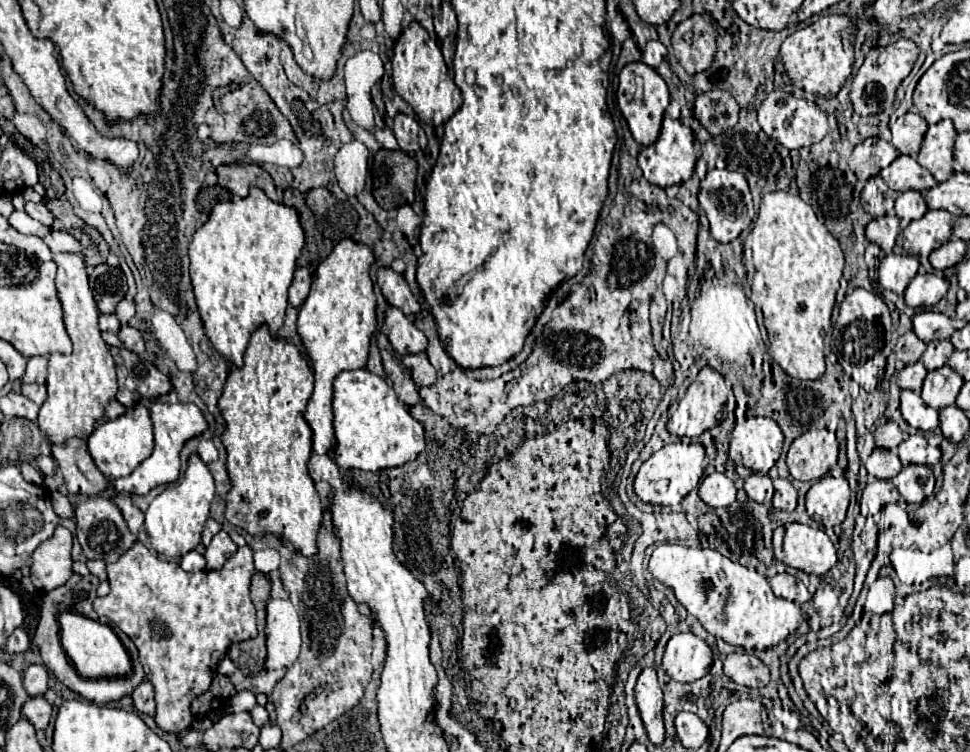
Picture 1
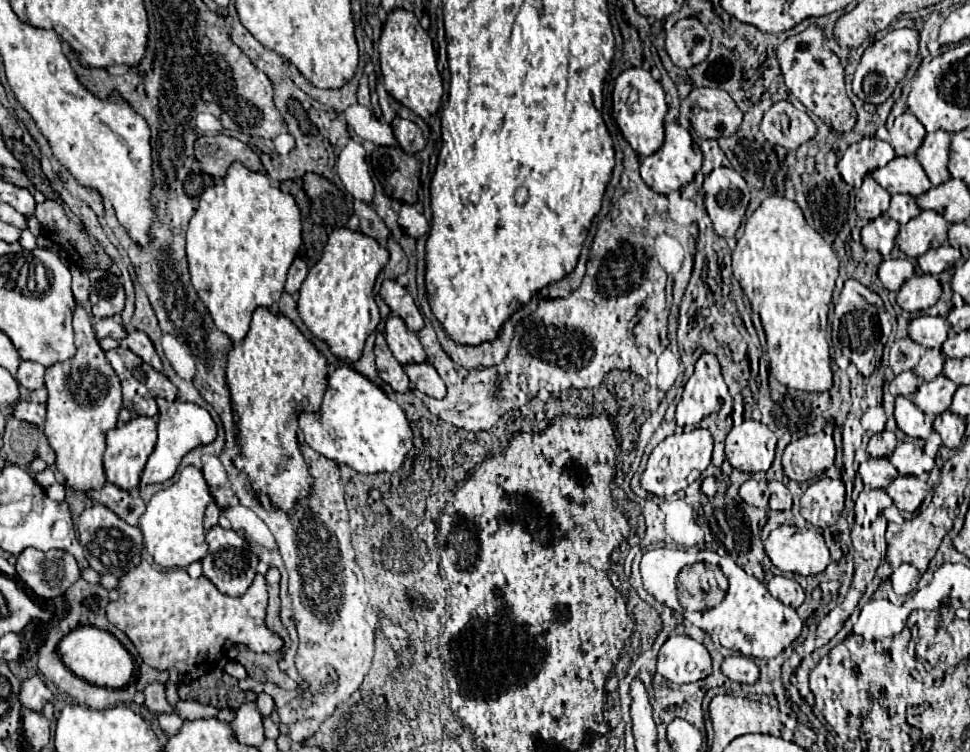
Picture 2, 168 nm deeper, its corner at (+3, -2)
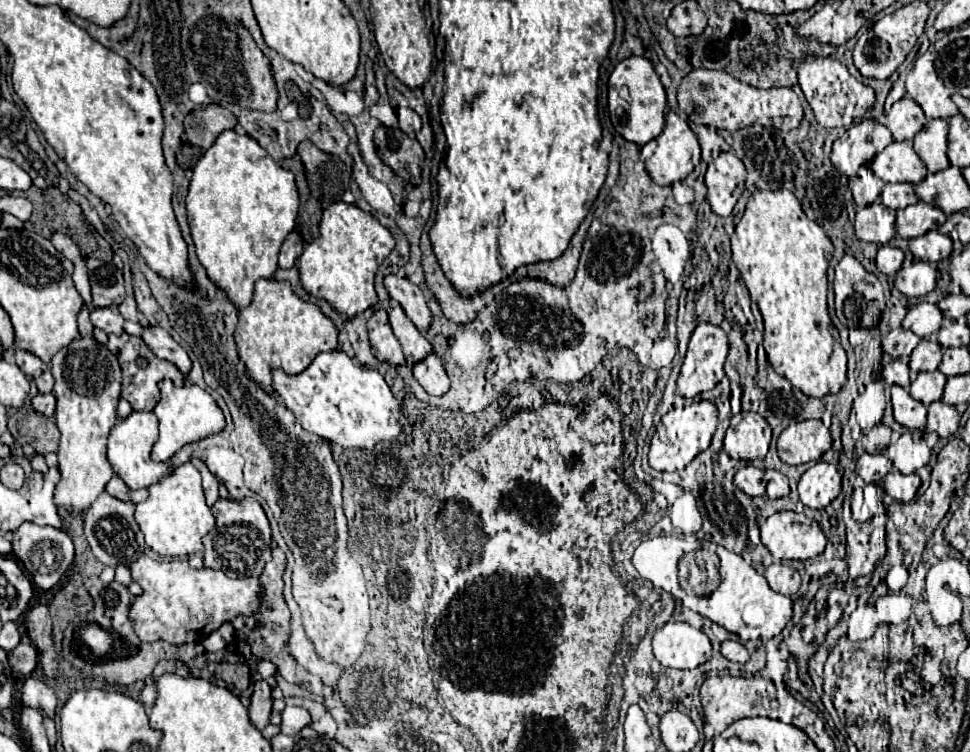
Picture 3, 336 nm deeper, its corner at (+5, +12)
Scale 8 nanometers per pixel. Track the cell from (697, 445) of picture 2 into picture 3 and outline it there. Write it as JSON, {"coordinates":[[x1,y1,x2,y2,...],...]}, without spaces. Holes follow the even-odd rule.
{"coordinates":[[701,400,691,406,675,408,663,422,657,424,657,430,649,446,649,466,657,472,675,472,685,468,697,454,705,452,711,444,711,436,717,426,717,408,713,402]]}

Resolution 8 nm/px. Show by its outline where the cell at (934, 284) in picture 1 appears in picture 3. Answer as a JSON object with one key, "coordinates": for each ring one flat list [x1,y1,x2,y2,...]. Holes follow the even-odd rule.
{"coordinates":[[923,260,907,262,897,274,895,274,895,288,905,296,925,296,936,287,936,266]]}

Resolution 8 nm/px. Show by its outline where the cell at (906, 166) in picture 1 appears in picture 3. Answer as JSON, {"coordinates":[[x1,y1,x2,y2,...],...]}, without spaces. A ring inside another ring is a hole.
{"coordinates":[[913,140,891,142,883,152,879,152,873,162,871,170,883,182,911,182,917,184,927,176,927,168,913,150]]}

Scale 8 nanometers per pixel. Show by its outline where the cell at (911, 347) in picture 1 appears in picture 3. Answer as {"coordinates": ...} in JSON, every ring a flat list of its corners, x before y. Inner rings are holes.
{"coordinates":[[895,328,883,338,883,352,887,352,893,360,909,360,909,354,913,348,921,342,919,336,915,336,911,330]]}

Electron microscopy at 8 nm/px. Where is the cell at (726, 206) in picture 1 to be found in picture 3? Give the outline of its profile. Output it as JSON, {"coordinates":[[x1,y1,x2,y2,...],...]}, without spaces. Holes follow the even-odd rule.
{"coordinates":[[731,152,719,154,709,164,705,174,707,202,717,216,729,216,733,212,733,206,745,190,745,176,743,162]]}

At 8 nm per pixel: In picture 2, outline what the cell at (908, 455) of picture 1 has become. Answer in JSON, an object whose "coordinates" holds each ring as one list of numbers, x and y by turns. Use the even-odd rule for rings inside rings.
{"coordinates":[[907,440,907,442,899,442,895,452,891,454,889,462,897,468,897,472,901,476,921,476,931,472,933,468,933,458,929,458,923,452,923,442,917,440]]}

